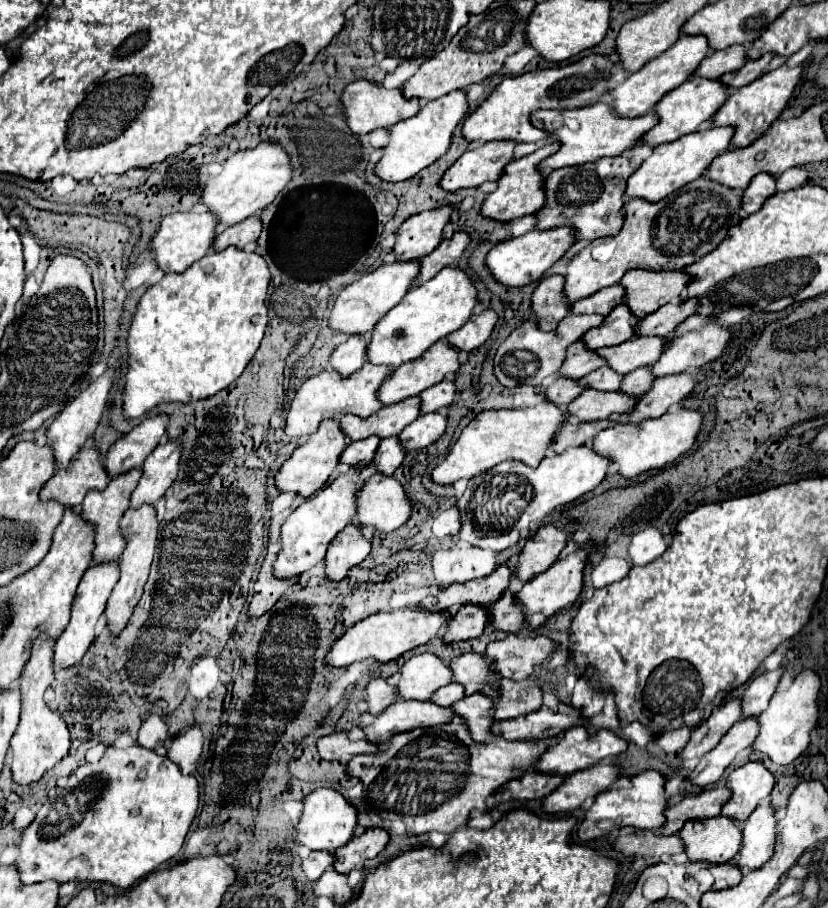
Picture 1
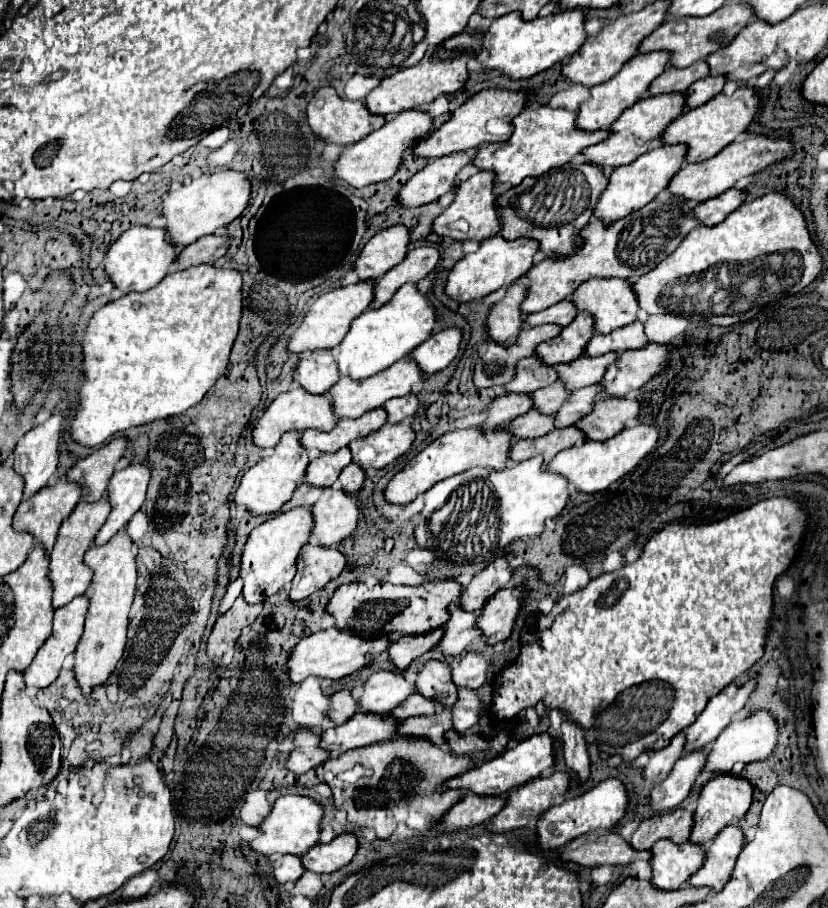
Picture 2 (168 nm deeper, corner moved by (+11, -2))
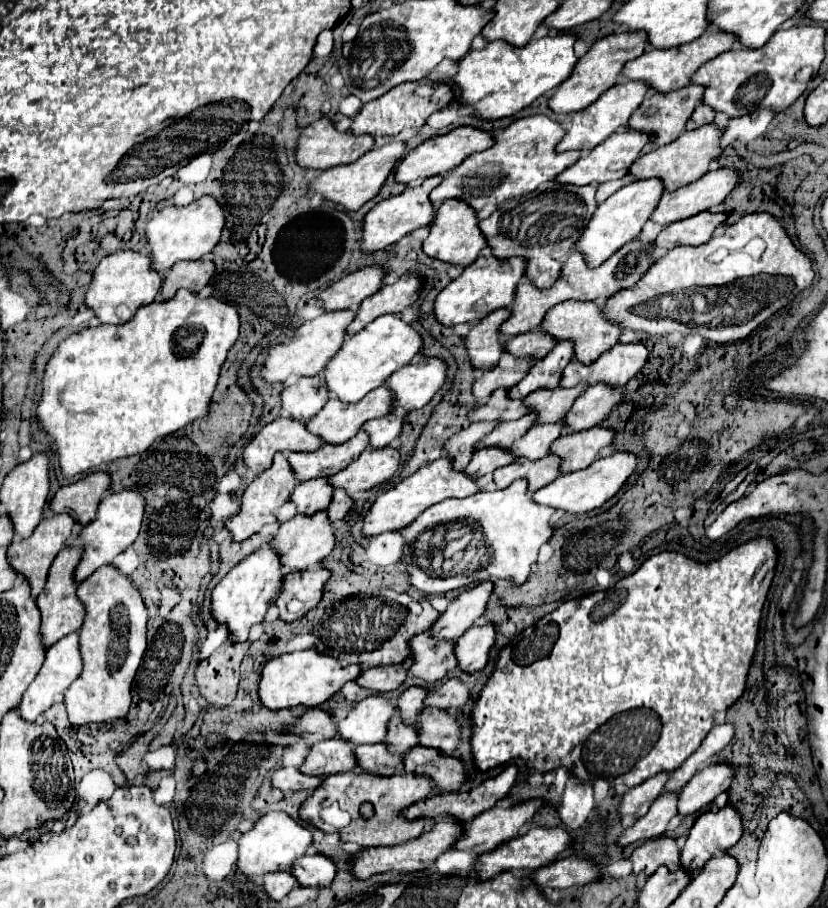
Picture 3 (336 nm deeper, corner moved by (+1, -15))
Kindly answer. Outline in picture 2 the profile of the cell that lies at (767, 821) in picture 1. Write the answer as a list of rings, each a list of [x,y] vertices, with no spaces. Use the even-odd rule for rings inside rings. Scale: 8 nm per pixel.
[[[726,826],[708,846],[704,866],[690,878],[692,886],[710,886],[714,892],[730,880],[738,854],[746,844],[744,830],[740,826]]]

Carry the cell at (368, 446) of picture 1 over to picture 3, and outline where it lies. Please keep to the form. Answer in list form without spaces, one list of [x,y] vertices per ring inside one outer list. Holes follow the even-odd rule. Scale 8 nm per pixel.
[[[318,477],[296,485],[290,493],[290,501],[296,503],[298,513],[314,515],[316,511],[324,511],[330,505],[332,491],[332,487],[326,487],[326,477]]]

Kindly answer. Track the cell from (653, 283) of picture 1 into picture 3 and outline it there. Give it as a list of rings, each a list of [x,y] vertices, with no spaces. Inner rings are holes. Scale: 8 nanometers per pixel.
[[[574,301],[558,303],[544,315],[544,319],[540,323],[540,331],[548,333],[556,341],[560,341],[560,339],[572,341],[574,343],[572,361],[590,365],[598,359],[598,355],[602,355],[602,351],[608,351],[610,347],[614,347],[618,343],[618,335],[622,333],[622,329],[618,325],[606,323],[606,319],[602,319],[602,315],[598,315],[598,307],[600,305],[596,305],[596,303],[574,303]]]

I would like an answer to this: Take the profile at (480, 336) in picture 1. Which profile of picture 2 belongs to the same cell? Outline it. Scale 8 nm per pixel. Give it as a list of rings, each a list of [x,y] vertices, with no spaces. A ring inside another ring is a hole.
[[[446,328],[442,332],[436,332],[428,342],[422,342],[410,356],[418,366],[424,370],[424,374],[434,374],[444,370],[460,350],[462,342],[462,330],[458,328]]]

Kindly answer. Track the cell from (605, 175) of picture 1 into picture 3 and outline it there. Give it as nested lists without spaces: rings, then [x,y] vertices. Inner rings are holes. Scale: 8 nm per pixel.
[[[540,185],[528,195],[498,203],[498,209],[488,219],[480,221],[478,227],[486,237],[494,257],[526,259],[526,279],[534,287],[546,289],[550,283],[554,283],[554,279],[558,279],[562,259],[570,255],[572,245],[578,241],[578,235],[582,235],[586,223],[590,221],[590,215],[596,209],[594,193],[596,185]]]

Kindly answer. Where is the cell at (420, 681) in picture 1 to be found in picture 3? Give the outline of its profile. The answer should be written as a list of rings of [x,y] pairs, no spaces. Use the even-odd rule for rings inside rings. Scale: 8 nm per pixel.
[[[370,695],[362,699],[344,721],[338,723],[338,737],[352,743],[380,743],[386,735],[386,723],[396,707],[382,695]]]

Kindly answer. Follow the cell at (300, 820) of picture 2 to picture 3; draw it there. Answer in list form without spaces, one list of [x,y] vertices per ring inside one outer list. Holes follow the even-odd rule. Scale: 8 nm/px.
[[[286,813],[262,815],[250,831],[244,831],[238,839],[238,871],[246,877],[268,875],[274,871],[290,871],[290,863],[302,855],[312,843],[312,833],[290,819]]]

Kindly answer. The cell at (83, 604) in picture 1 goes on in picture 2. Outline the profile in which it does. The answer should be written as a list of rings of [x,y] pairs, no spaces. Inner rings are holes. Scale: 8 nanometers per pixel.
[[[82,594],[82,596],[76,596],[70,604],[62,606],[56,610],[54,614],[54,630],[52,630],[52,636],[44,642],[44,646],[38,650],[34,662],[24,670],[24,682],[26,686],[38,686],[38,688],[46,688],[50,686],[56,678],[58,678],[58,672],[62,668],[62,662],[64,658],[76,650],[76,644],[80,640],[80,634],[82,634],[82,628],[84,628],[84,618],[86,618],[86,612],[88,612],[88,594]]]

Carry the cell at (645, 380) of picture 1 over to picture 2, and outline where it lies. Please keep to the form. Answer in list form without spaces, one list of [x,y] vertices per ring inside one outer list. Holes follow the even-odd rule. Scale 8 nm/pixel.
[[[592,384],[592,386],[572,392],[572,398],[556,412],[556,428],[574,426],[582,416],[586,416],[594,410],[594,406],[602,398],[602,394],[604,394],[602,384]]]

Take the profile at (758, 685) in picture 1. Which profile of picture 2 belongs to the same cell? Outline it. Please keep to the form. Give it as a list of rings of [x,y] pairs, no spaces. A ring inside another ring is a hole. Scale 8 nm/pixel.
[[[750,678],[744,686],[738,688],[734,698],[728,698],[726,692],[716,694],[706,710],[700,714],[700,718],[686,730],[688,734],[688,746],[686,752],[690,750],[700,750],[706,744],[710,744],[712,740],[716,740],[716,736],[732,722],[732,718],[744,708],[744,704],[748,702],[750,694],[756,690],[758,686],[758,678]]]

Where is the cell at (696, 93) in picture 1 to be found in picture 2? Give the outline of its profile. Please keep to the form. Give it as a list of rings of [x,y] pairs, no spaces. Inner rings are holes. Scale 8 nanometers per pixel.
[[[668,92],[668,94],[648,96],[640,102],[636,102],[636,106],[632,106],[632,110],[626,110],[620,116],[620,122],[616,122],[616,126],[612,126],[612,134],[608,140],[602,140],[600,144],[584,150],[586,160],[592,164],[598,164],[598,166],[614,166],[614,168],[634,162],[636,158],[646,154],[652,148],[652,144],[660,142],[660,136],[670,126],[670,122],[686,112],[684,108],[686,108],[684,92]]]

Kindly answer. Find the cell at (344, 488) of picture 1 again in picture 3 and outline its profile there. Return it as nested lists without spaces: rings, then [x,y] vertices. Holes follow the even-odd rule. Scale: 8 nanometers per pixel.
[[[260,547],[246,561],[236,565],[220,583],[212,589],[210,595],[210,613],[218,625],[226,625],[230,641],[242,643],[248,639],[248,631],[252,625],[260,623],[266,611],[274,605],[278,595],[278,587],[282,583],[282,567],[278,567],[278,559],[270,547]]]

